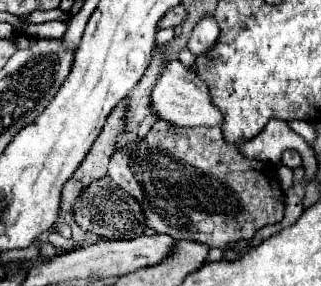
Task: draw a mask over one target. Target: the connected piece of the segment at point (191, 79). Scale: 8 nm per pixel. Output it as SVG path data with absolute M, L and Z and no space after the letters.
M170 61L166 73L158 77L156 87L152 91L152 109L158 115L158 119L164 119L180 127L196 127L196 125L214 127L222 125L224 121L224 115L216 109L216 105L210 99L210 89L206 87L206 83L196 73L186 71L186 67L180 61Z

